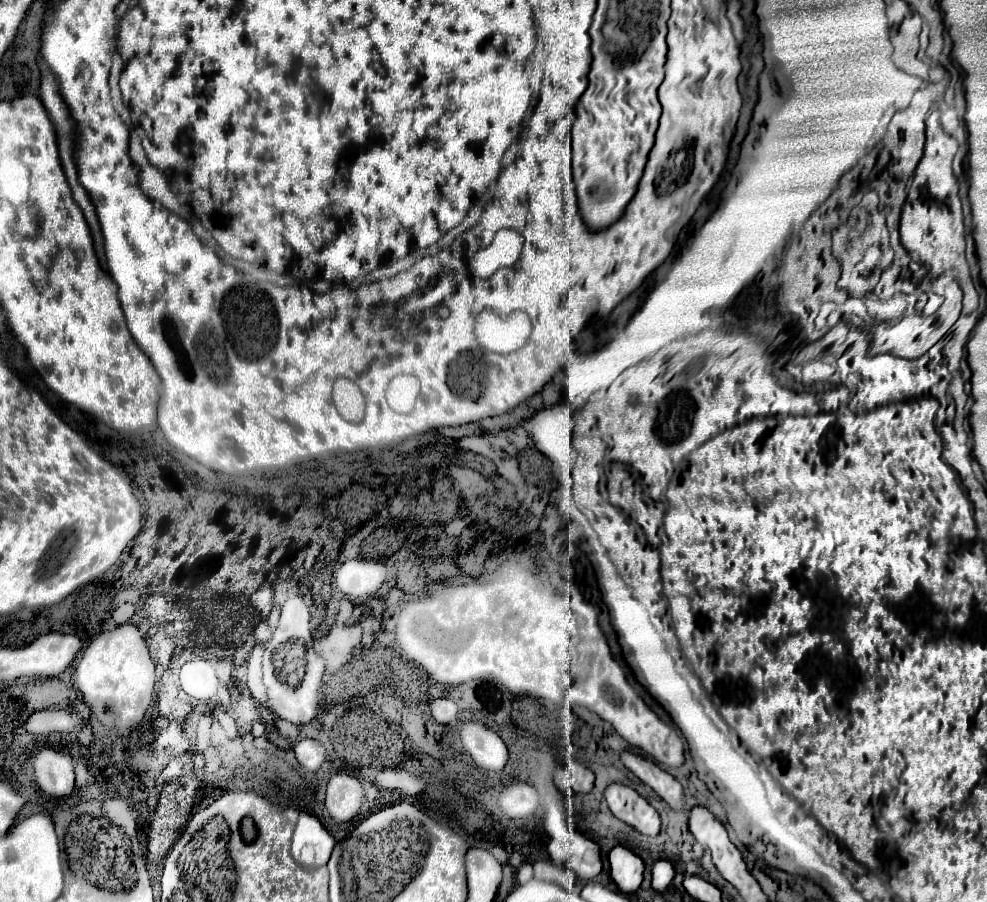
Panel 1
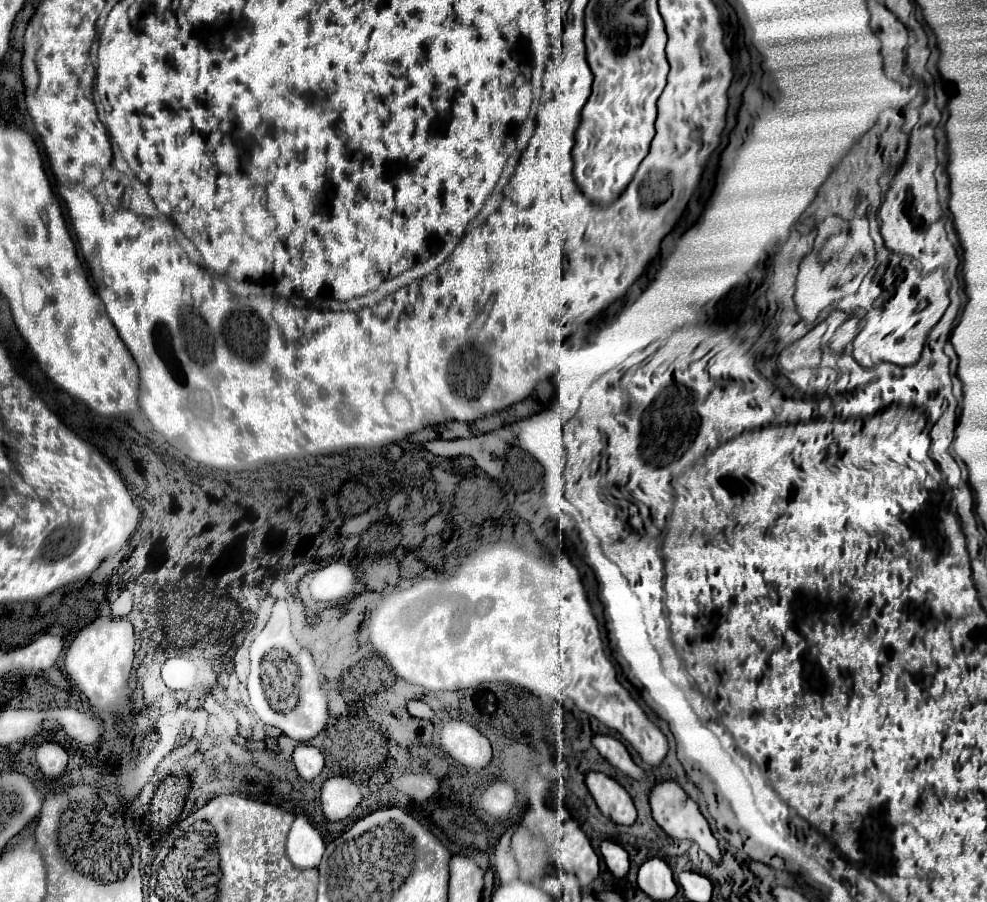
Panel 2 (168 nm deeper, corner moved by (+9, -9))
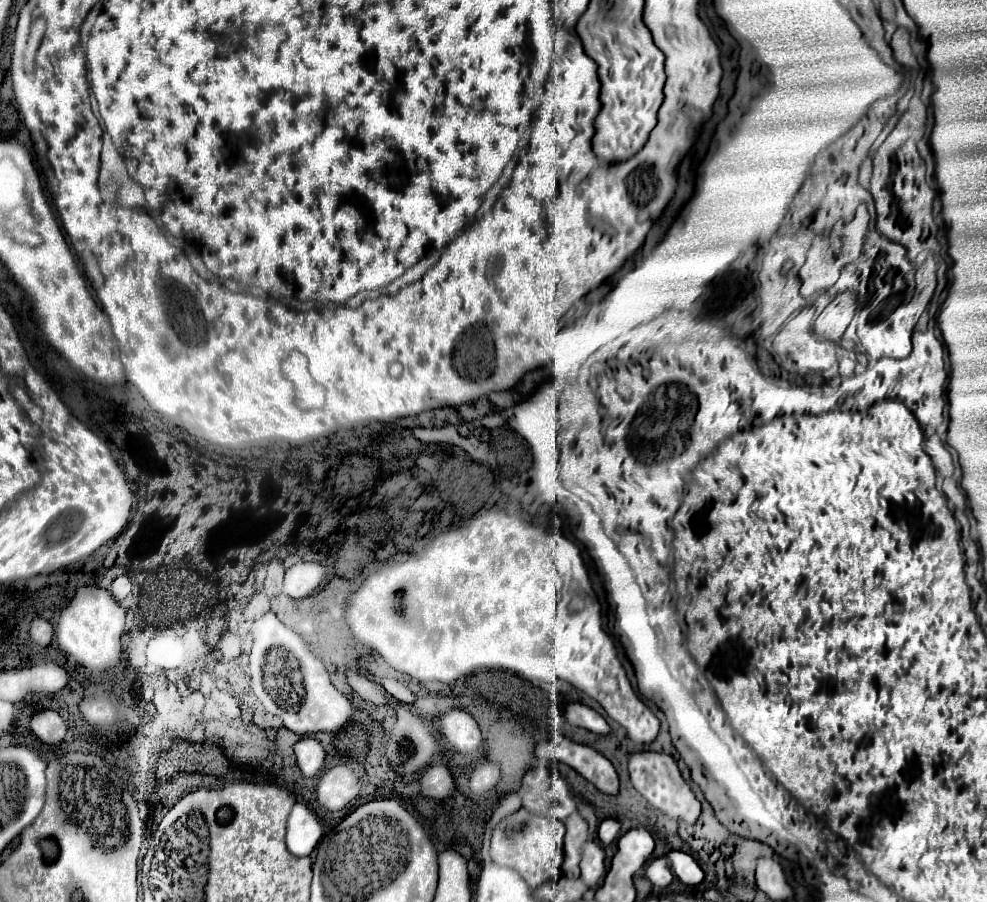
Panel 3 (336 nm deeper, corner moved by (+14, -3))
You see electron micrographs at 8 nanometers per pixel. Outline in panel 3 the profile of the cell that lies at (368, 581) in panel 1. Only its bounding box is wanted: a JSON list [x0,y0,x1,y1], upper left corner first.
[283,563,327,599]

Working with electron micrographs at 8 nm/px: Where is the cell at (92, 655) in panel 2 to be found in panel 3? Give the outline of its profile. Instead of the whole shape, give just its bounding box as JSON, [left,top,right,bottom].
[57,587,125,675]

